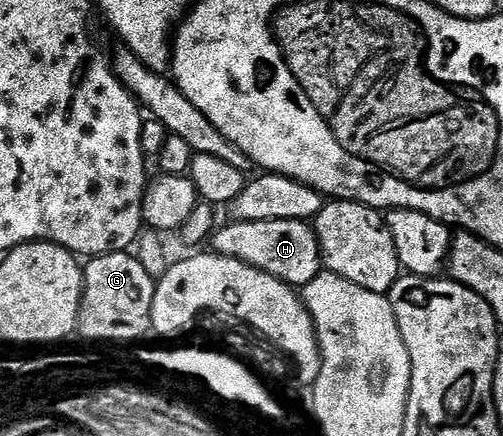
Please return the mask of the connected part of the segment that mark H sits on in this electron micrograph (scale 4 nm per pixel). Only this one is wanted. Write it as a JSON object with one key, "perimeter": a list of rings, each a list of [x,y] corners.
{"perimeter":[[[273,220],[272,222],[226,222],[213,233],[213,251],[219,256],[235,256],[240,262],[252,266],[261,272],[272,274],[276,279],[283,280],[285,284],[301,290],[312,278],[323,271],[322,251],[318,248],[318,235],[313,227],[304,220]]]}

